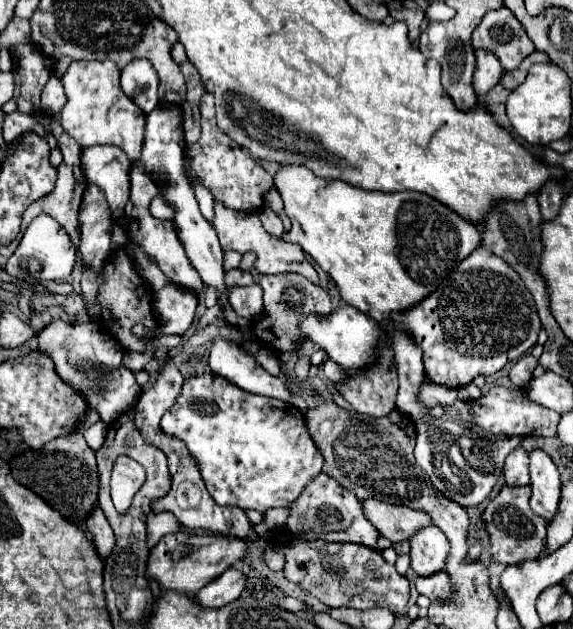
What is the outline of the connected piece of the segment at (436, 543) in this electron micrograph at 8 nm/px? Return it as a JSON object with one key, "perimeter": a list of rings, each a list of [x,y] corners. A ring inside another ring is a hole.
{"perimeter":[[[435,526],[419,530],[411,540],[411,568],[417,576],[433,576],[445,570],[445,562],[451,546],[443,532]]]}

